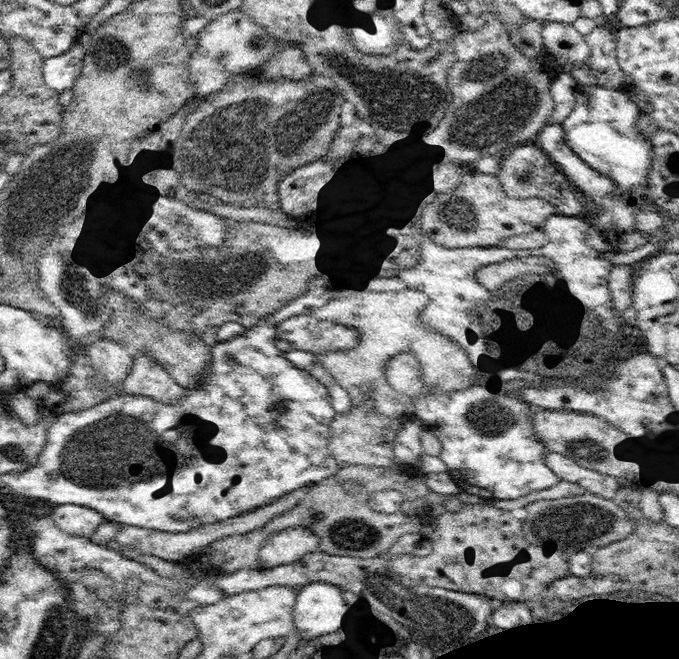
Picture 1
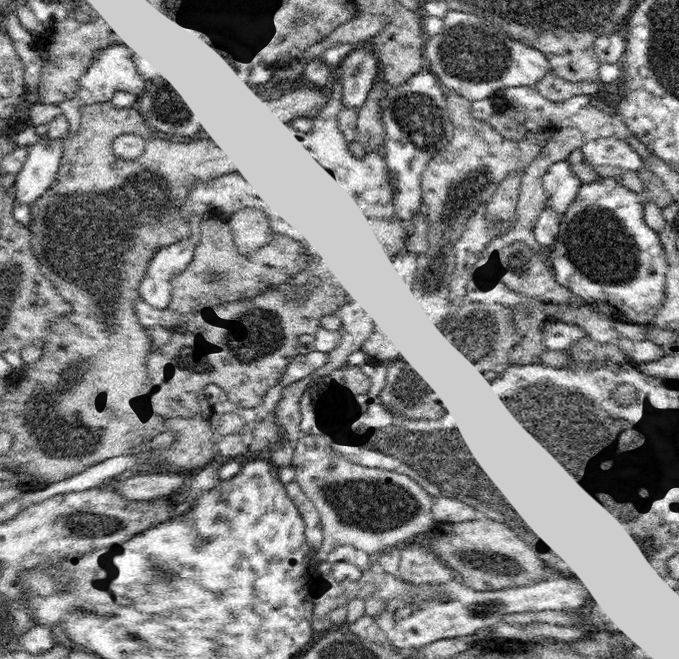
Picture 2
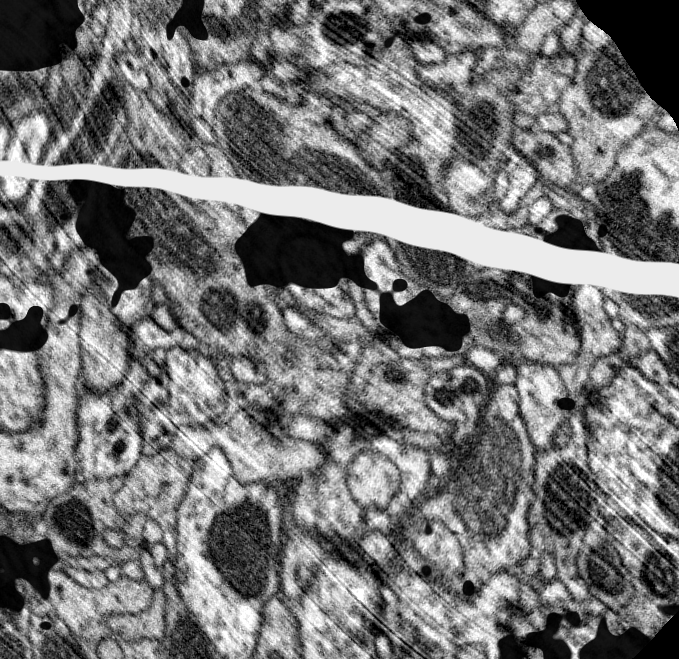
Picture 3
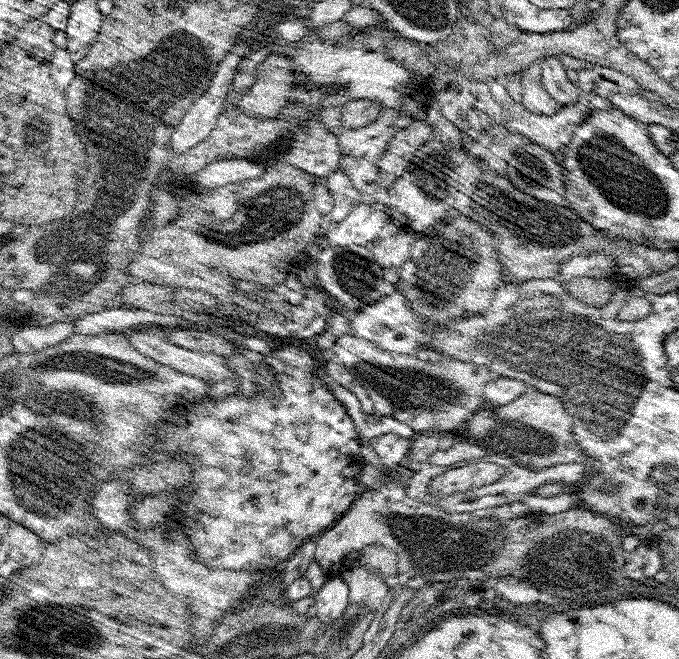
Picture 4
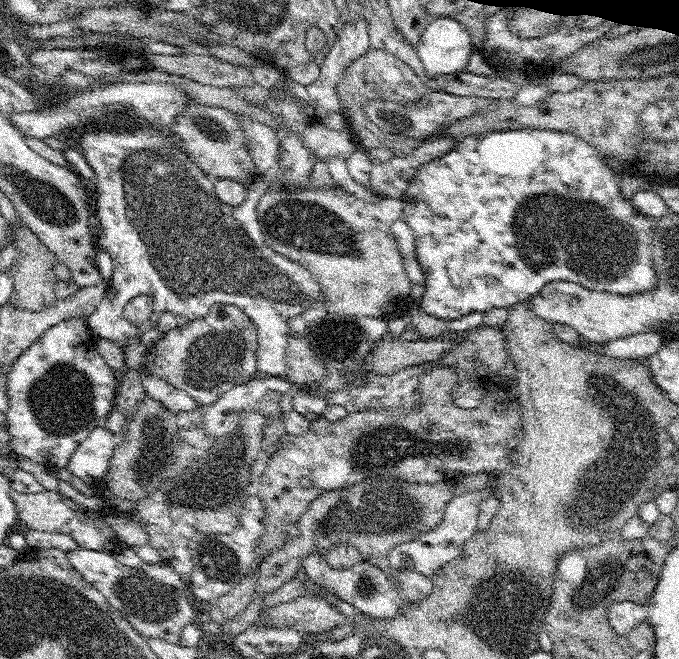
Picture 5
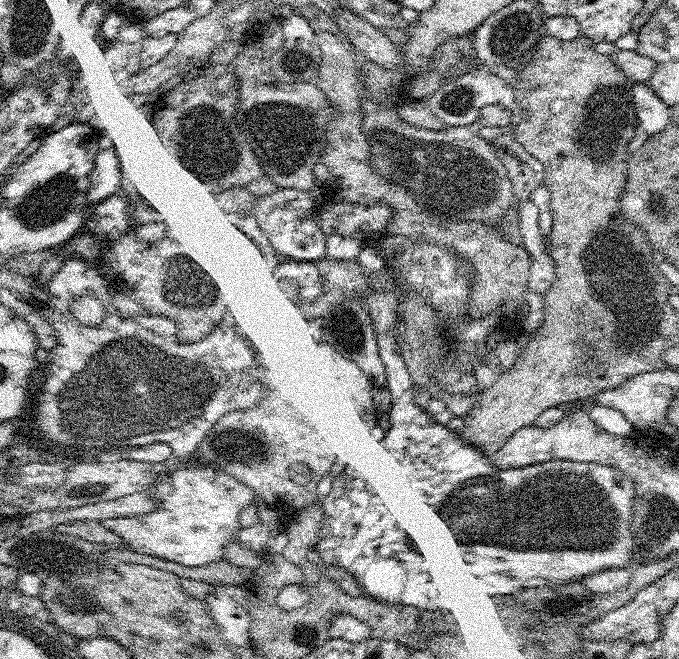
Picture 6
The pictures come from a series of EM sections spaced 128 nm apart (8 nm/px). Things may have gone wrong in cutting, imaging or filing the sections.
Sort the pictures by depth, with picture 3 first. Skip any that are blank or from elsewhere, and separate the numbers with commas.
3, 1, 6, 5, 2, 4

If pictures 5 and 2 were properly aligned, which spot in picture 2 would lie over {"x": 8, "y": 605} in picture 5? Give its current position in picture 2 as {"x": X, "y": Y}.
{"x": 597, "y": 9}

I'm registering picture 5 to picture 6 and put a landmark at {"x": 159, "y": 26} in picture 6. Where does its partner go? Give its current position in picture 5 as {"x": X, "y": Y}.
{"x": 62, "y": 546}

